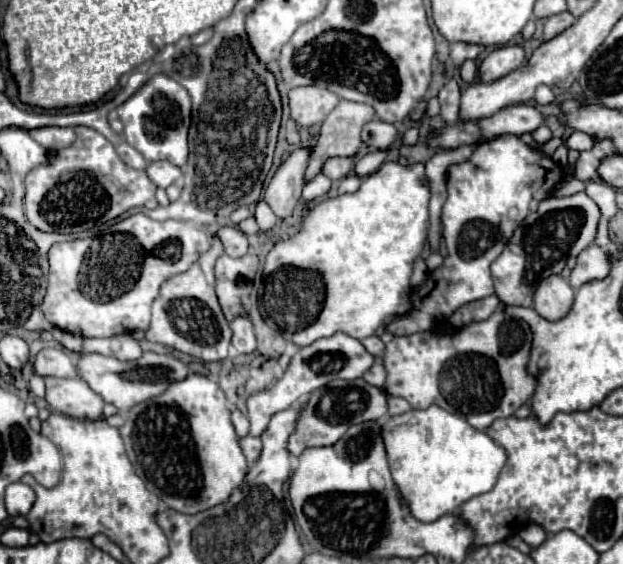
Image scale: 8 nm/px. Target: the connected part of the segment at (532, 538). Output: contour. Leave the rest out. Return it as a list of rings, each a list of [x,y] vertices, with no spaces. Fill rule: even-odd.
[[[528,524],[524,530],[522,530],[522,536],[520,536],[528,546],[532,548],[538,548],[544,540],[546,540],[546,532],[544,528],[540,528],[538,524]]]

